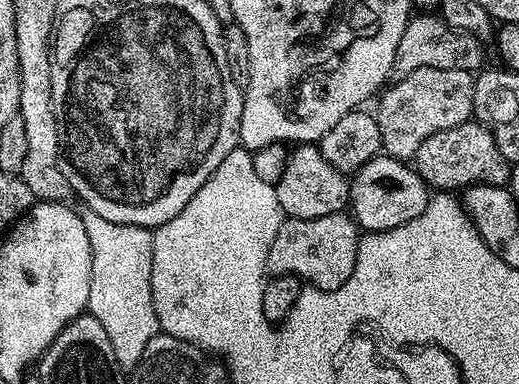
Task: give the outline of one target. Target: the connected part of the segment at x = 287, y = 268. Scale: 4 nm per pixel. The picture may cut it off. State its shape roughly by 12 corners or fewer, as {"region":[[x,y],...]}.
{"region":[[347,212],[276,226],[268,277],[334,291],[361,230]]}

